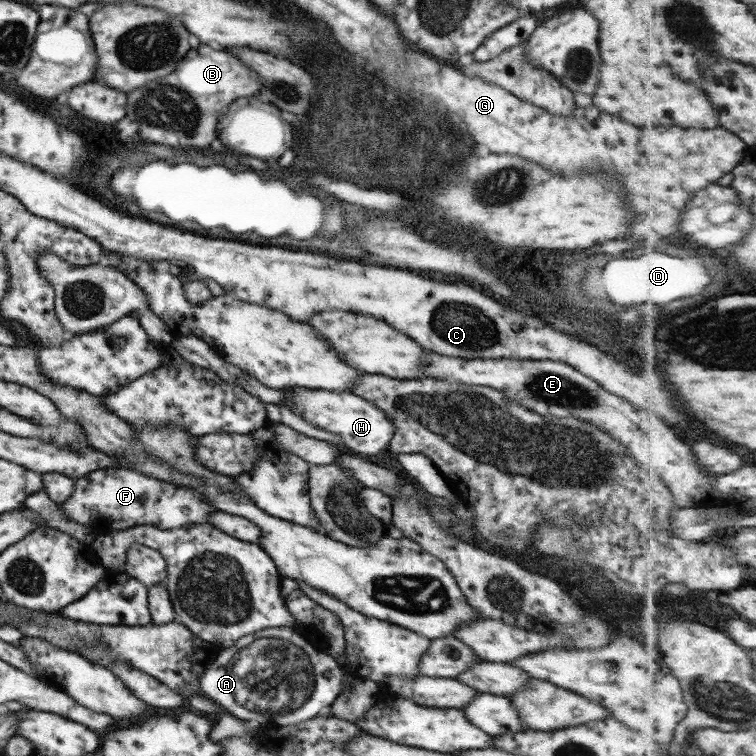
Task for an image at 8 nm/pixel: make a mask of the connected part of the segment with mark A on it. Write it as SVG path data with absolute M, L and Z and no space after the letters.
M289 627L262 628L260 631L254 632L253 634L243 636L243 638L237 640L237 642L235 642L232 646L218 650L217 654L215 654L215 658L212 660L212 663L198 678L198 692L210 700L211 705L215 707L221 706L221 708L227 710L228 714L233 714L235 718L241 718L241 720L261 720L261 716L259 716L259 714L255 714L256 711L260 711L265 714L265 710L267 710L267 714L277 716L277 718L275 718L275 720L277 720L277 722L275 722L276 725L297 725L298 723L319 716L325 708L330 707L334 699L336 699L340 694L340 690L342 689L342 680L345 675L347 674L344 672L341 660L331 658L326 653L315 649L313 645L309 644L309 642L297 634L295 630Z

